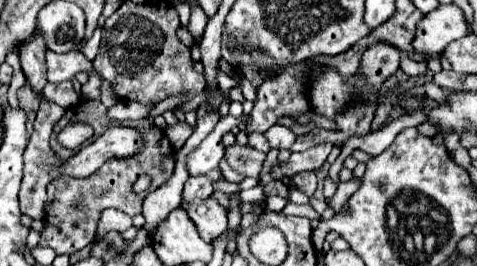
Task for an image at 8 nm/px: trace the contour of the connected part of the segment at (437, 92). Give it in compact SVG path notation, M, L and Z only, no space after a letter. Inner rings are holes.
M433 81L427 82L424 84L426 96L429 97L432 100L435 100L438 103L443 103L443 101L446 101L448 92L433 83Z

